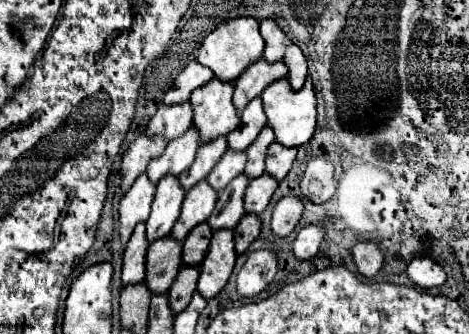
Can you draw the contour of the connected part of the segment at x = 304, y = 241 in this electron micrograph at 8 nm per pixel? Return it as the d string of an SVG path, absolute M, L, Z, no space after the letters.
M307 225L307 227L303 227L297 233L295 241L293 241L293 253L295 253L295 257L299 261L307 261L307 259L315 257L315 253L319 251L319 243L323 239L323 233L325 231L319 225Z

